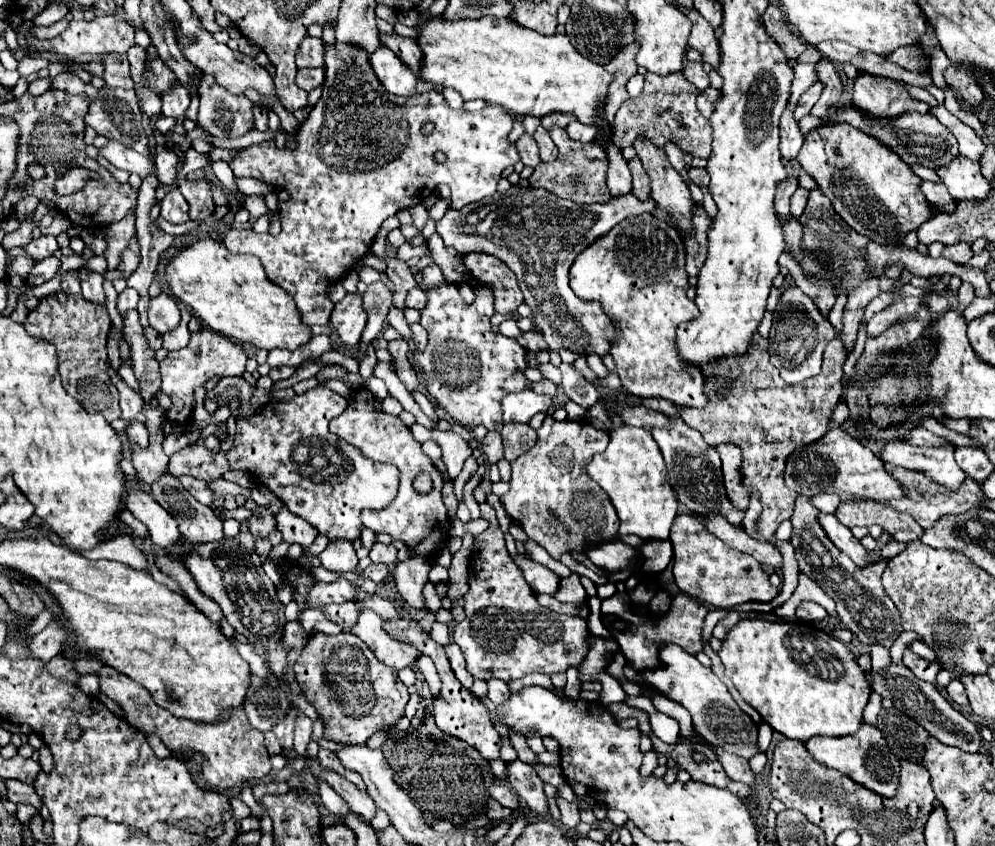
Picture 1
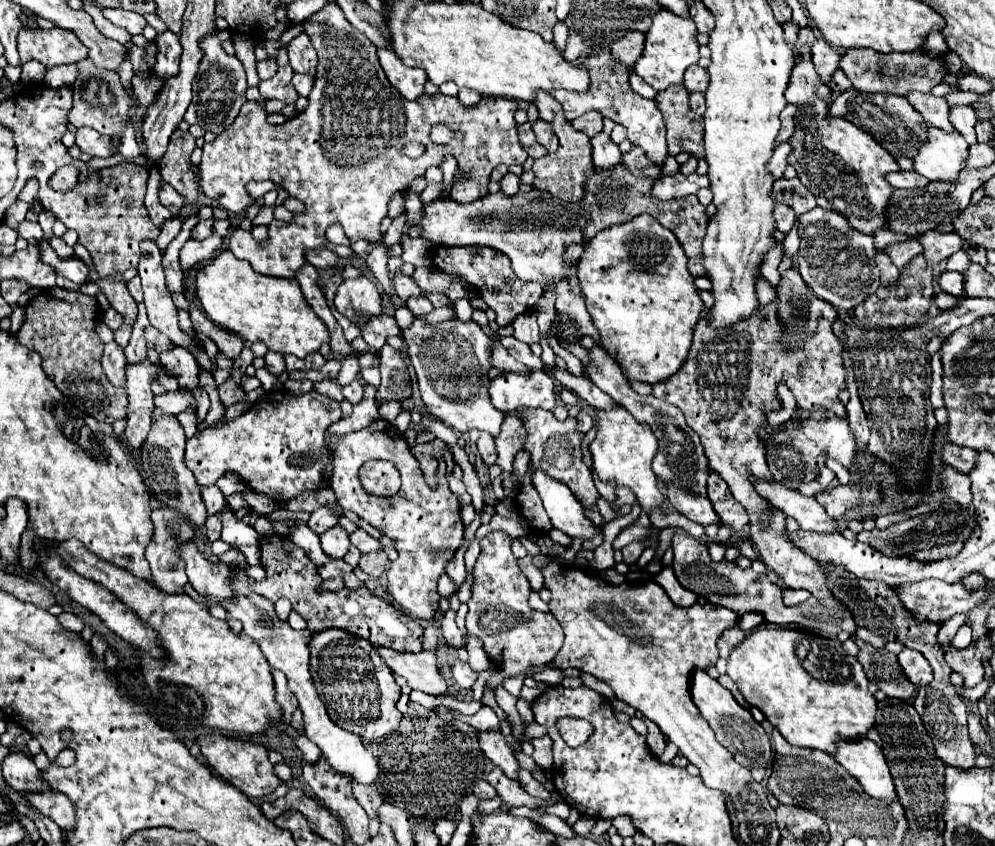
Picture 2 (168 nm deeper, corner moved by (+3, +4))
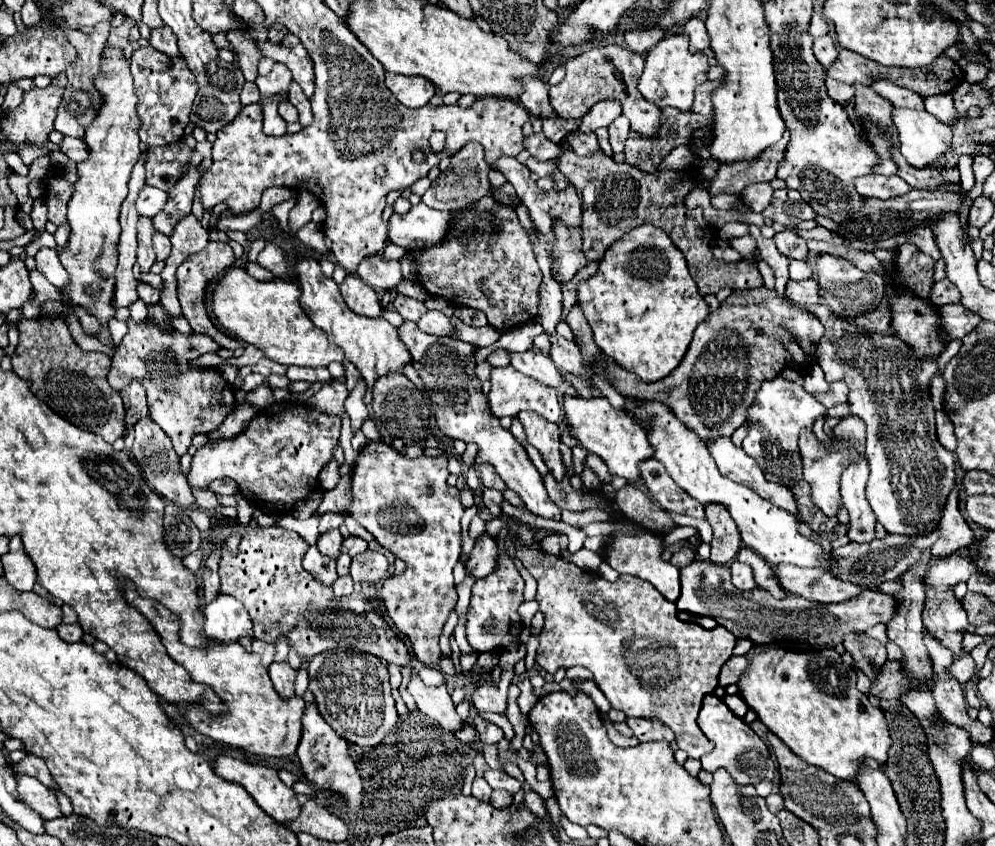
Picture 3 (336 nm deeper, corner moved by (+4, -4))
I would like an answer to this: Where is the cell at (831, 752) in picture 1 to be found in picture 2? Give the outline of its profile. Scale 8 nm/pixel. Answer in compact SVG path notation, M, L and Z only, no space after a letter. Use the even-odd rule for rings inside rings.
M867 737L843 741L839 743L839 751L835 751L833 759L861 783L867 795L891 803L895 797L893 775L877 743Z

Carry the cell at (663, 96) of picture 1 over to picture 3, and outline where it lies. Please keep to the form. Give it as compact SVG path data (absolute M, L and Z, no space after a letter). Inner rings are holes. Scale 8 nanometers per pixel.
M623 115L608 125L609 142L615 154L623 152L629 132L630 122Z

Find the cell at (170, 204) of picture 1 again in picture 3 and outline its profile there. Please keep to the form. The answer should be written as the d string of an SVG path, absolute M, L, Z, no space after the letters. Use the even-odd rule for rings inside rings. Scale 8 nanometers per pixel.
M142 187L138 199L136 199L136 209L140 215L146 215L146 217L154 217L162 207L164 203L168 201L168 195L164 191L158 191L156 187Z

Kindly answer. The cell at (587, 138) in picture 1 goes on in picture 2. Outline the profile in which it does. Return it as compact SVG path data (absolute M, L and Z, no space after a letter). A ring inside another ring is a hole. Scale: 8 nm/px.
M591 111L591 113L585 113L583 117L575 119L571 125L573 125L577 131L587 133L587 136L591 138L593 135L597 135L599 131L602 131L603 117L601 117L597 111Z

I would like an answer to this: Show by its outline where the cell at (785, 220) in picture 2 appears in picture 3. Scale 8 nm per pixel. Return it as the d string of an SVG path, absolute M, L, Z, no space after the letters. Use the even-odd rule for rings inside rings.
M782 231L774 235L776 247L782 255L786 255L788 259L798 259L798 261L806 261L808 259L808 247L806 241L800 239L796 233L792 231Z

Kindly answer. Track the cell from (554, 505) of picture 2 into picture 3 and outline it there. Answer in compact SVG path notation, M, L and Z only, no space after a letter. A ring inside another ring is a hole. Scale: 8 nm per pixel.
M404 321L398 327L402 343L414 357L414 369L420 373L422 381L430 389L430 403L436 407L436 423L440 431L450 439L460 439L464 443L476 443L478 455L476 463L490 463L504 479L504 483L520 495L526 509L534 515L560 521L560 509L550 501L542 477L536 471L534 463L528 459L526 449L506 431L498 417L492 415L488 401L482 393L482 383L474 375L474 345L452 339L452 337L434 337L418 329L414 321Z

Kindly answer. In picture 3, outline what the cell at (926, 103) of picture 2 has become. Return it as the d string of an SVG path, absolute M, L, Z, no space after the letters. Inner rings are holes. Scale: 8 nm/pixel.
M880 79L880 81L874 81L870 85L878 95L882 95L884 99L888 99L894 107L912 107L912 109L924 109L924 103L922 103L922 97L918 93L912 93L910 89L906 87L900 87L900 85L894 85L890 83L888 79Z

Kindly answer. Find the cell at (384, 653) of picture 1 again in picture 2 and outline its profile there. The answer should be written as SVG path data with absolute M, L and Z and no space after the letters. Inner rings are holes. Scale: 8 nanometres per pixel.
M379 647L377 651L393 673L407 679L407 685L411 689L419 689L427 695L443 695L447 691L443 677L437 673L435 649L419 653L407 653L407 651L401 653L389 647Z

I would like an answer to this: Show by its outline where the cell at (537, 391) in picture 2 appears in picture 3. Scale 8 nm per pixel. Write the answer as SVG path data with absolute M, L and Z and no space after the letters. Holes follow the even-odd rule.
M494 367L490 375L490 393L488 393L488 405L492 413L500 417L516 417L520 411L536 411L538 415L546 417L548 421L560 421L562 407L558 401L558 393L554 387L548 387L544 383L538 383L536 379L530 379L522 373L518 373L514 367Z

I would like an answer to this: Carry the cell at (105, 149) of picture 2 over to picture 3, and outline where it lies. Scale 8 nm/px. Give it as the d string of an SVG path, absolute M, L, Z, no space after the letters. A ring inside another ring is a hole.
M64 137L62 143L60 143L60 151L66 153L72 161L84 161L88 157L88 151L86 151L86 145L82 139L78 137Z

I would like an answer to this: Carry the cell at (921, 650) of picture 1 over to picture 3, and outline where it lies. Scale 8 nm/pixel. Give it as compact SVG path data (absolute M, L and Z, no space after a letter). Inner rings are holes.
M954 589L950 591L926 591L926 603L922 611L922 619L926 623L926 631L940 639L954 655L964 655L960 649L962 629L968 625L966 611L962 603L954 597Z

